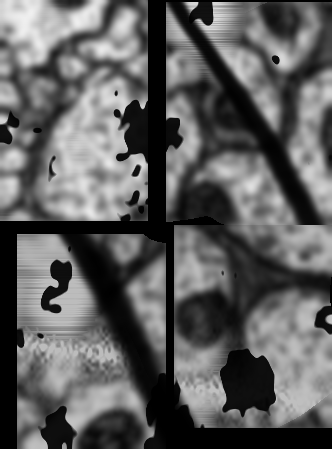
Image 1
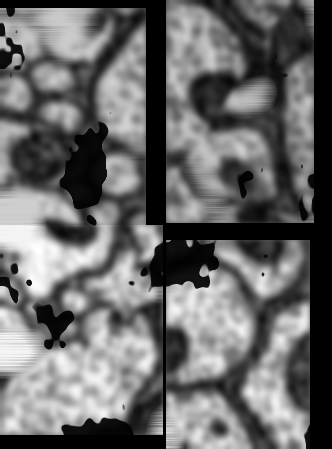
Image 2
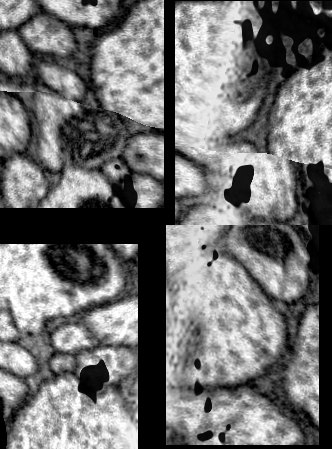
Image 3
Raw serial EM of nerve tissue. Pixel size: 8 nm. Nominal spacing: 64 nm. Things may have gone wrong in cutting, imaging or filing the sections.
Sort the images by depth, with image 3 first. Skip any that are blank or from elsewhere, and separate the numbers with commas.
3, 2, 1

